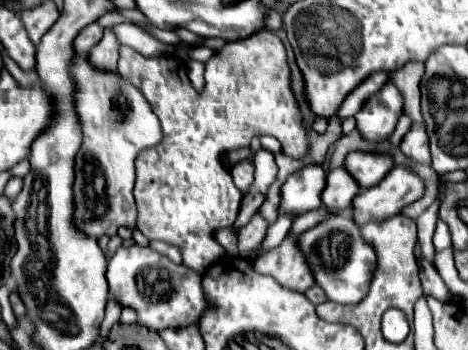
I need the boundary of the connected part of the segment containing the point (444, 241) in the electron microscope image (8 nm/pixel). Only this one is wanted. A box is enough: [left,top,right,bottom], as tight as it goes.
[433,223,451,251]

